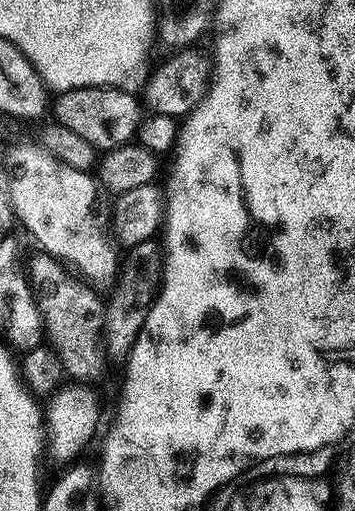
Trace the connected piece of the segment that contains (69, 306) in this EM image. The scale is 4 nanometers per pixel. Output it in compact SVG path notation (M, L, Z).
M39 254L34 260L33 264L29 266L29 276L34 285L38 288L38 308L41 312L42 331L46 341L49 343L50 348L60 359L62 371L69 377L69 375L75 379L79 384L92 384L91 382L100 378L104 372L105 364L105 352L102 346L104 335L104 312L105 308L102 307L98 296L94 290L85 286L82 281L73 278L70 283L63 276L62 265L54 260L47 254Z

